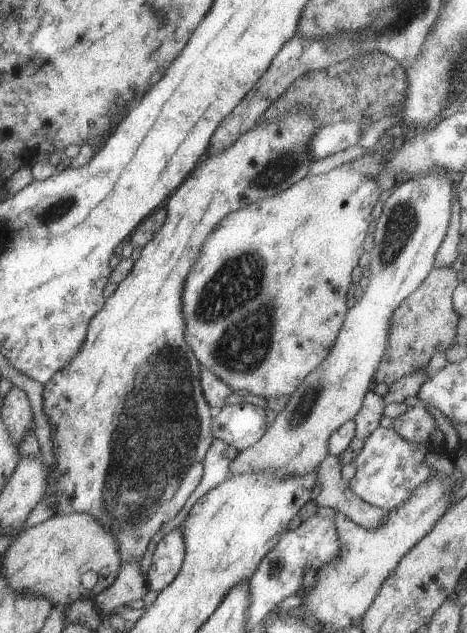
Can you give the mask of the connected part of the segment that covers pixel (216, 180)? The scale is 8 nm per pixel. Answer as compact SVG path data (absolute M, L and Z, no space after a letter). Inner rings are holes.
M298 107L297 111L276 119L271 122L262 122L253 129L242 134L237 142L224 150L221 154L209 157L204 156L203 160L194 168L194 171L179 185L179 188L167 200L166 219L161 228L155 233L153 240L148 242L141 250L141 256L135 260L130 273L125 280L122 280L116 290L109 298L101 310L89 321L85 340L77 354L65 363L65 366L58 370L45 384L43 391L43 408L45 416L50 426L51 440L53 441L54 453L56 454L56 465L49 468L46 476L48 503L54 508L57 515L68 515L69 513L79 513L89 515L96 519L105 530L112 533L112 537L118 546L120 560L128 563L135 559L141 560L149 548L151 539L157 534L163 525L175 518L180 510L186 505L193 491L199 486L204 475L203 458L207 449L213 444L212 435L212 415L215 412L206 400L200 385L200 374L202 366L189 348L184 339L185 319L182 313L182 284L188 277L193 263L201 253L202 246L209 233L225 218L230 212L236 211L257 199L273 196L301 180L313 162L308 153L308 140L319 130L316 121L308 113L308 109Z

